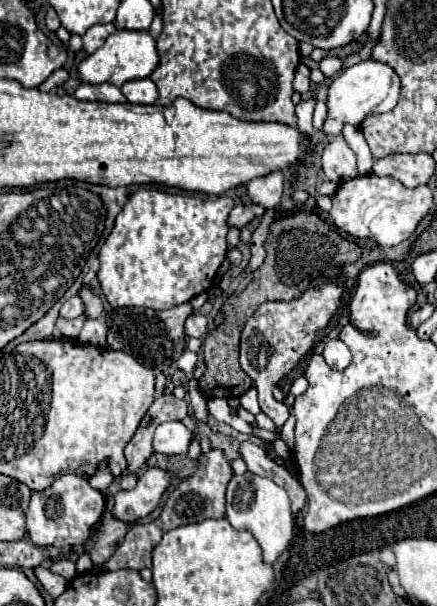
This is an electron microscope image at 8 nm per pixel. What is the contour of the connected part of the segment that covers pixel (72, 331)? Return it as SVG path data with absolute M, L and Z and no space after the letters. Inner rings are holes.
M80 315L80 317L76 317L76 319L58 319L58 323L56 323L56 329L60 331L60 335L62 337L66 337L66 339L76 339L78 337L78 333L80 333L80 329L82 329L82 323L84 323L84 315Z

